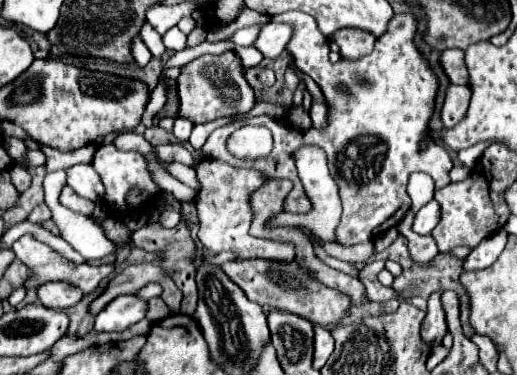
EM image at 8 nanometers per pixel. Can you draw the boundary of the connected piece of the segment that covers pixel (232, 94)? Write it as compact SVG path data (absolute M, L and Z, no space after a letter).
M225 52L221 56L201 56L181 66L181 74L177 78L177 96L179 116L191 120L193 124L247 114L255 106L253 88L247 86L245 78L241 78L241 60L233 52Z

